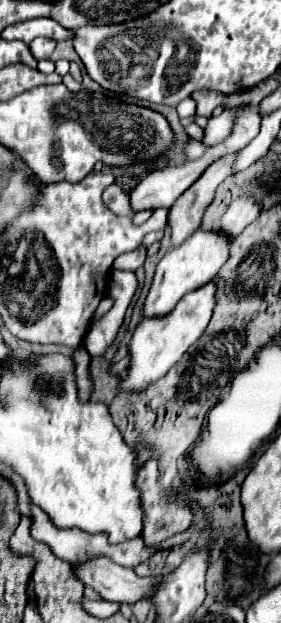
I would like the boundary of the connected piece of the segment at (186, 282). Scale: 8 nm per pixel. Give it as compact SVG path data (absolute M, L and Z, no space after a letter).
M195 231L183 245L173 247L157 265L149 295L143 305L143 319L155 319L167 315L185 293L195 291L209 283L219 267L227 261L229 239L217 231Z

